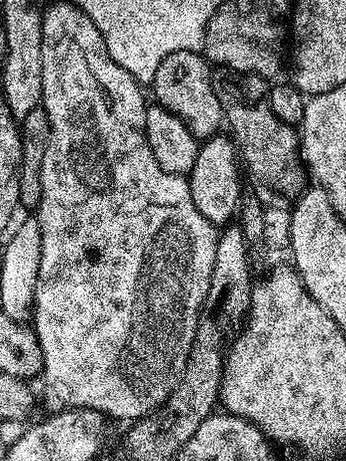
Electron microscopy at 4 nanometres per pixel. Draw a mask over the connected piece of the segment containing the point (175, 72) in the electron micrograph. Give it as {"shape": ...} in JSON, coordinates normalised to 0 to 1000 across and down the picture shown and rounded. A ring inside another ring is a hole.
{"shape":[[[503,108],[483,126],[468,126],[468,143],[457,143],[434,184],[448,223],[465,226],[480,239],[514,247],[526,265],[566,295],[569,306],[604,304],[650,275],[653,262],[642,221],[630,204],[618,204],[613,161],[618,148],[578,113],[549,108]]]}

